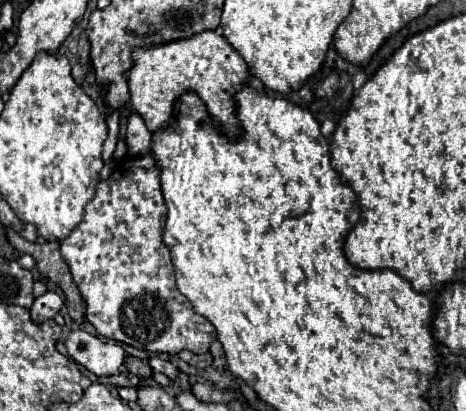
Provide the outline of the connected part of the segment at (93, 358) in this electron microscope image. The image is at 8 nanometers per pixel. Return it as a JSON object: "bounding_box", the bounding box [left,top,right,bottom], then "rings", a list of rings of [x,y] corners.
{"bounding_box":[66,330,126,376],"rings":[[[72,330],[66,338],[66,348],[70,358],[96,376],[118,374],[126,360],[126,352],[118,342],[88,334],[86,330]]]}

